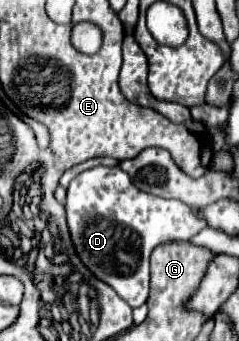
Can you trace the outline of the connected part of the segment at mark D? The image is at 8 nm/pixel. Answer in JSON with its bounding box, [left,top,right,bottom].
[65,165,205,307]

